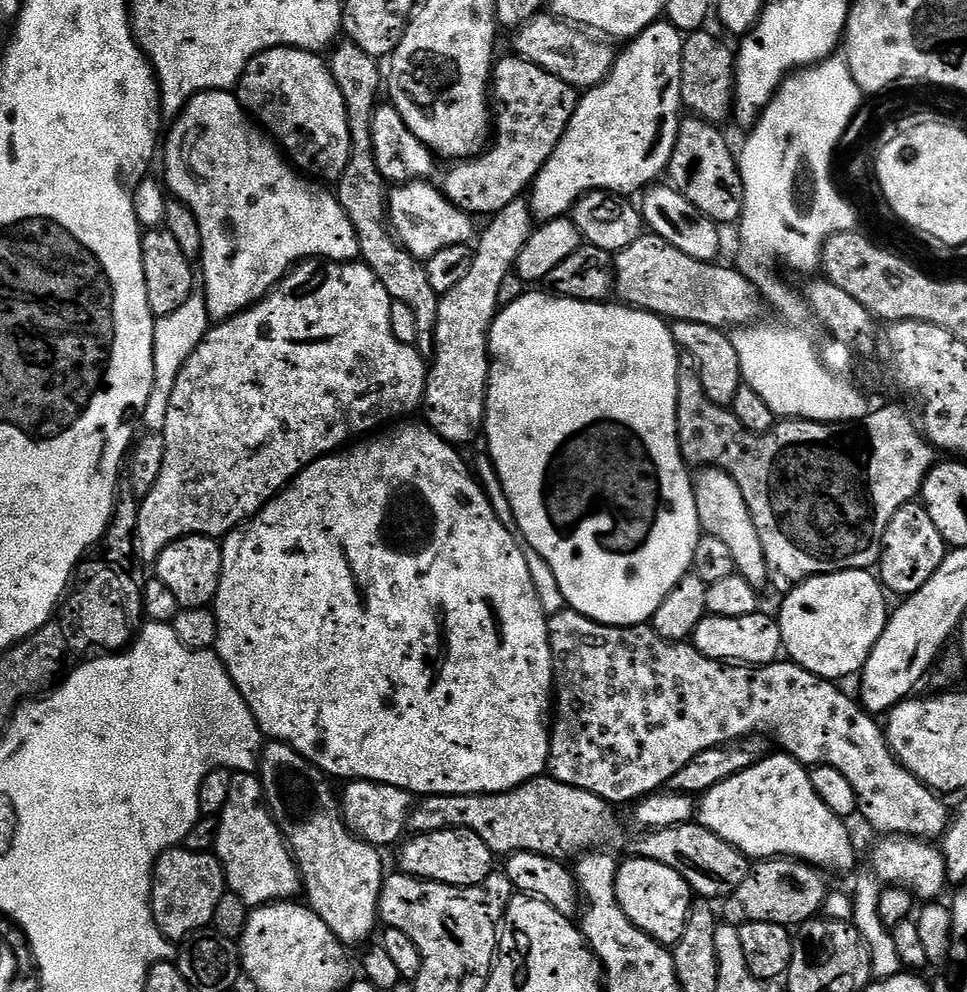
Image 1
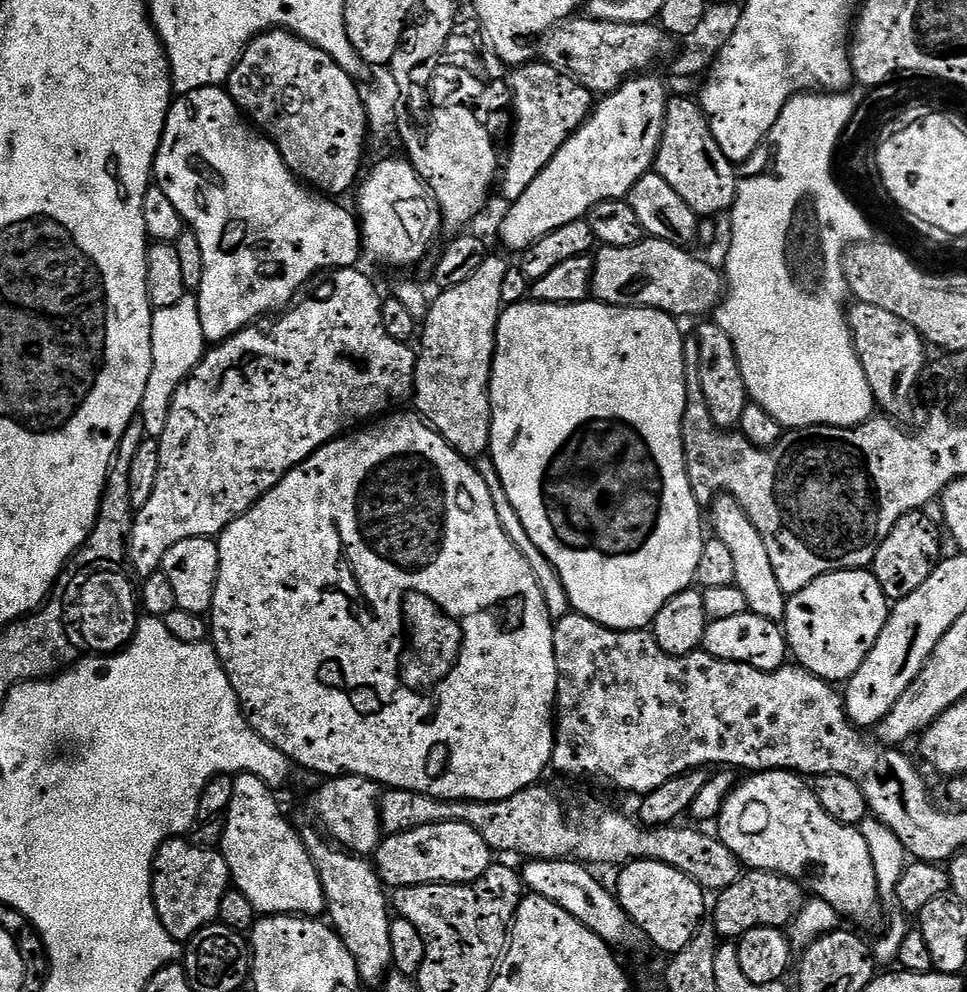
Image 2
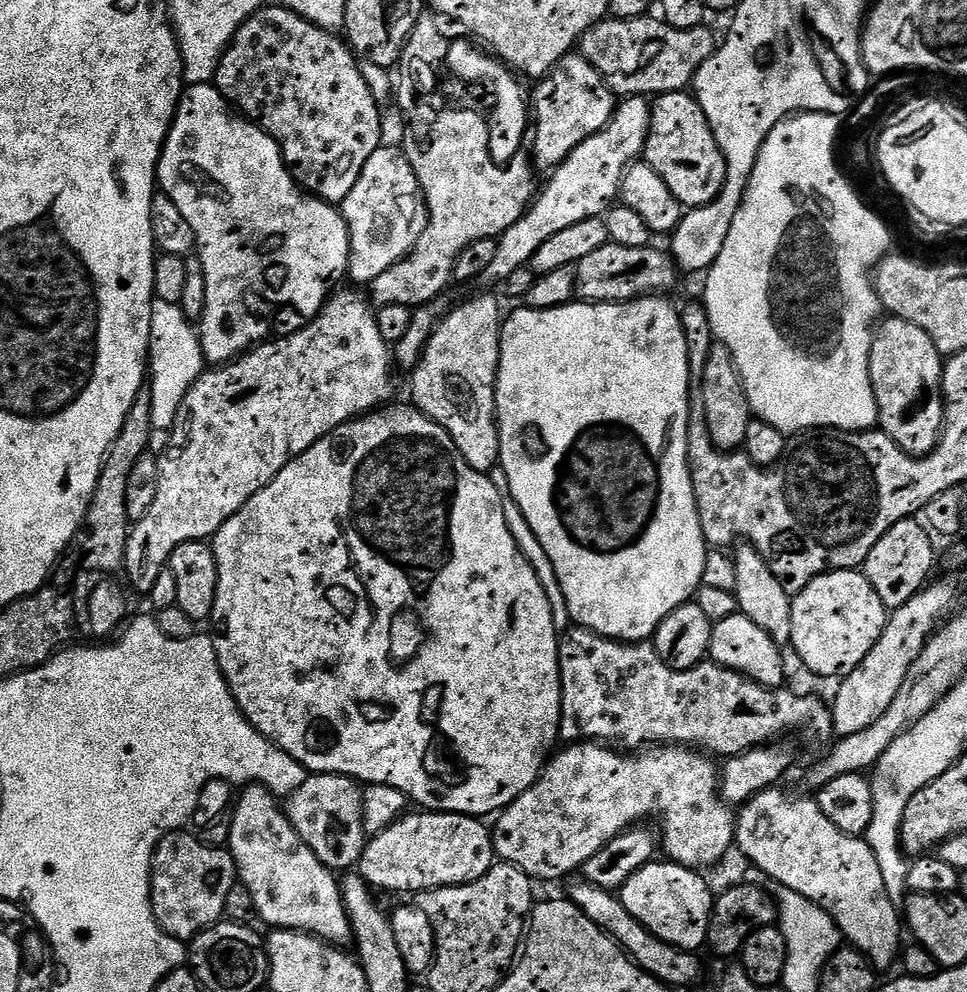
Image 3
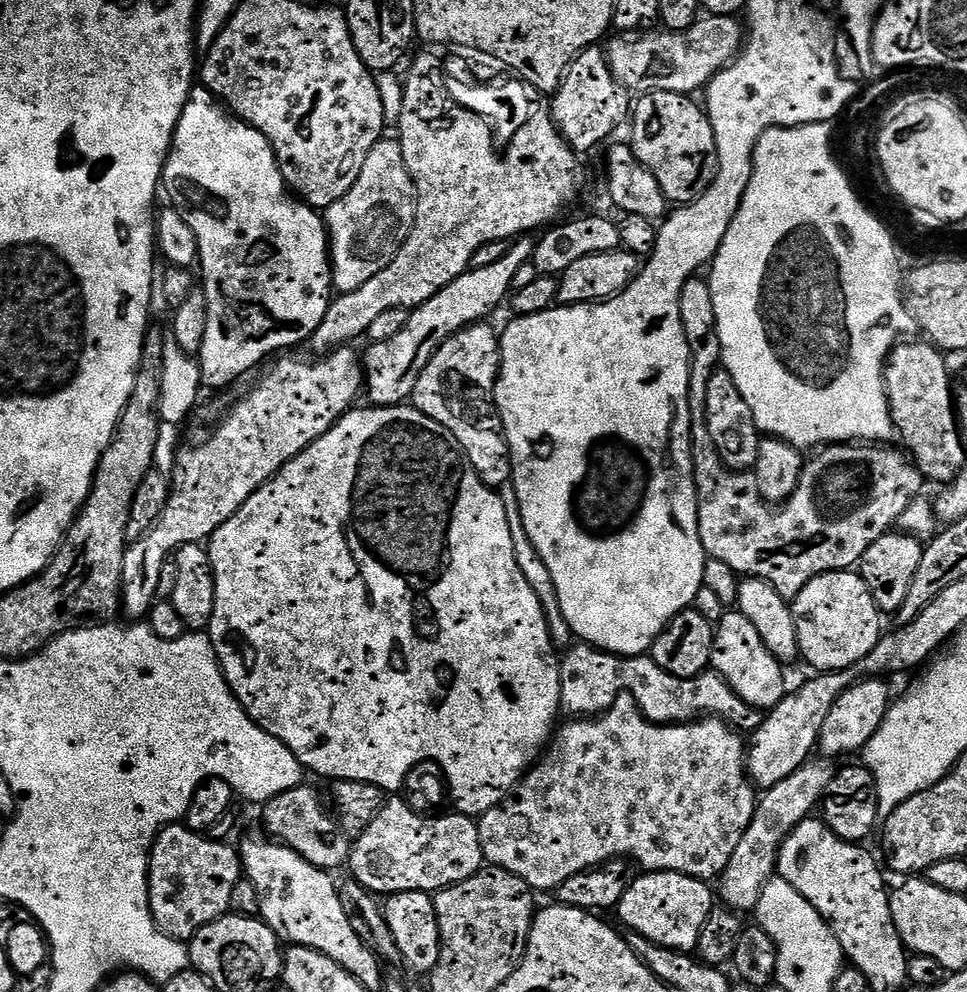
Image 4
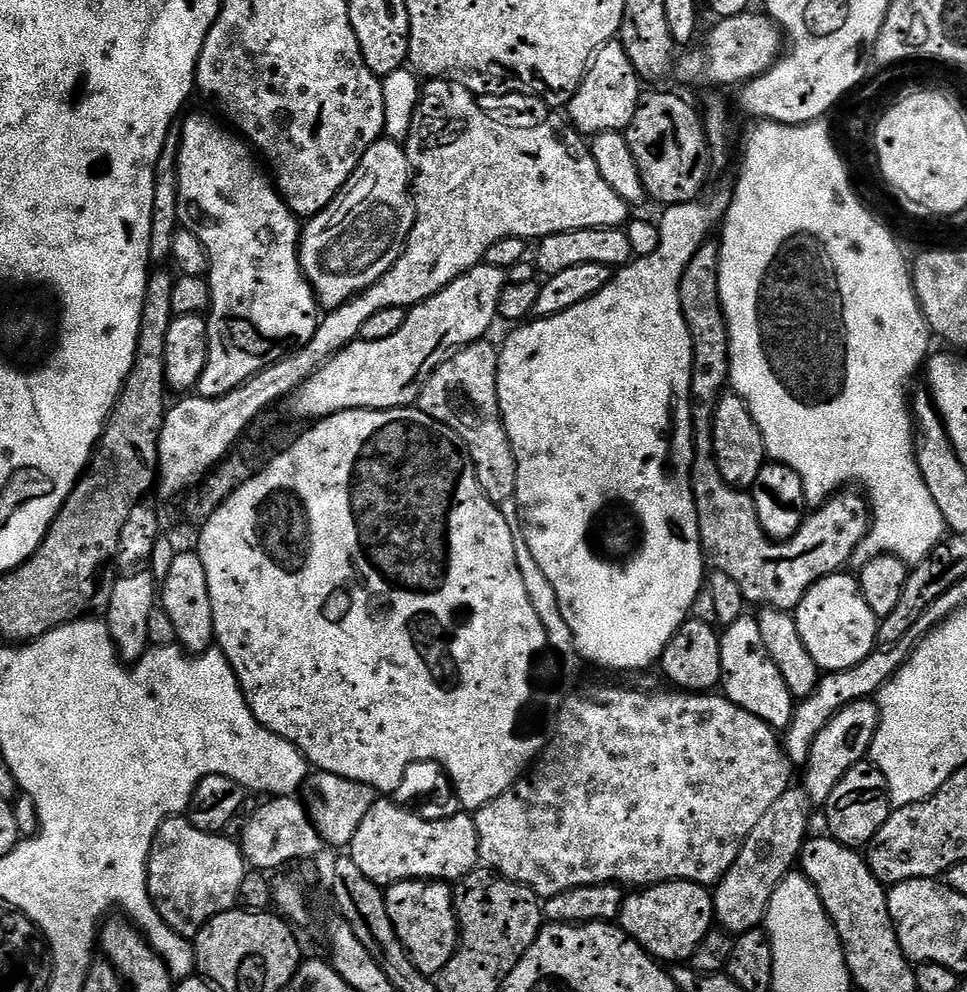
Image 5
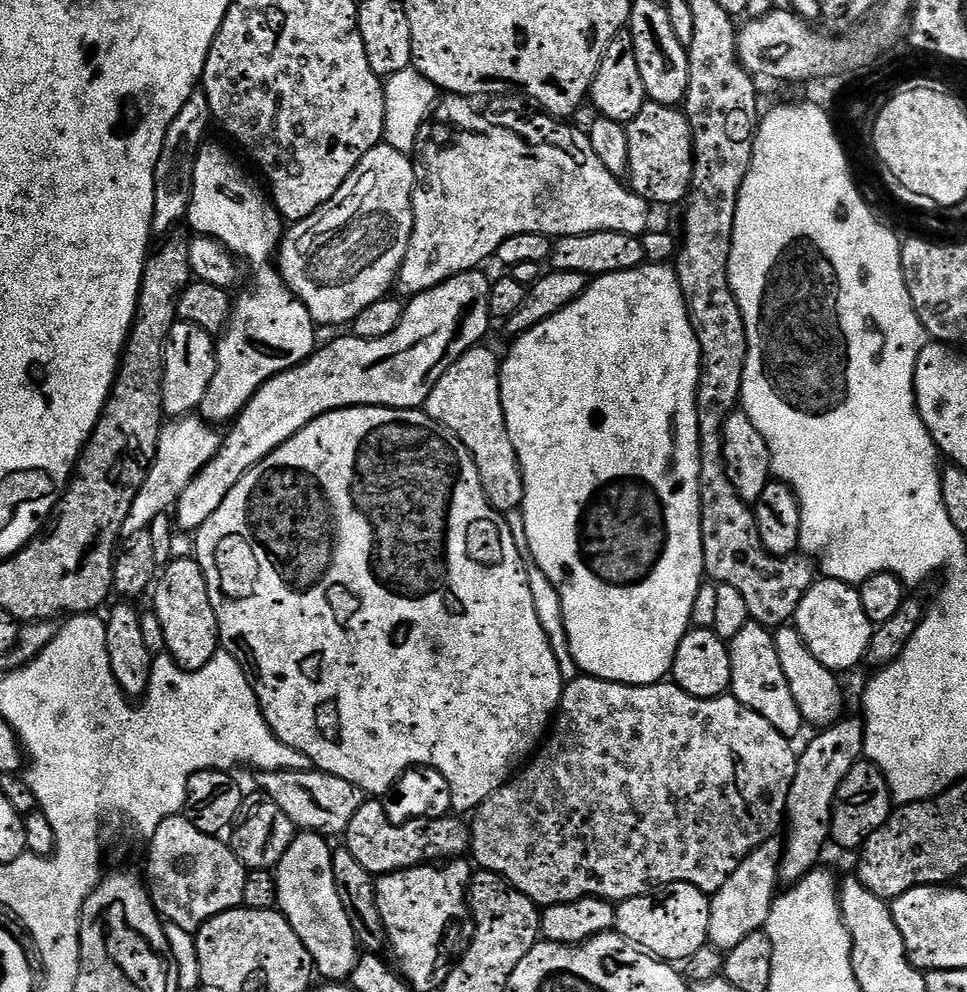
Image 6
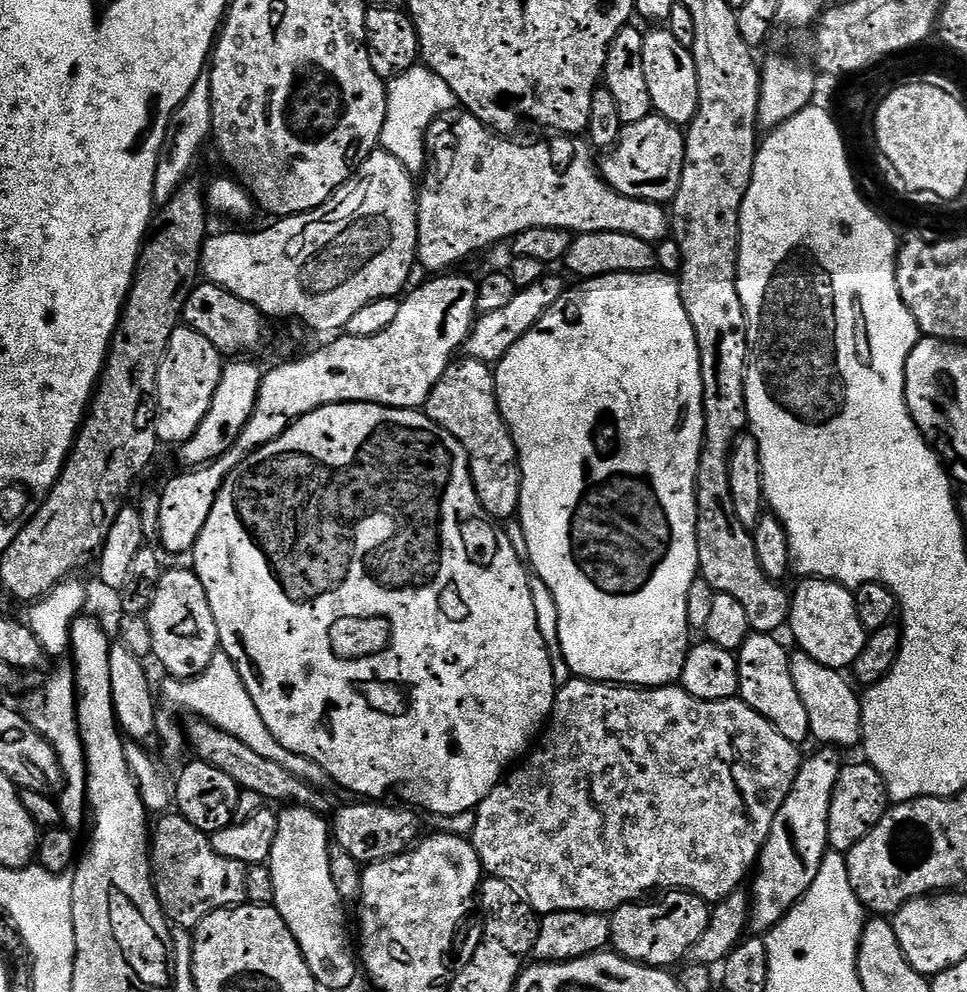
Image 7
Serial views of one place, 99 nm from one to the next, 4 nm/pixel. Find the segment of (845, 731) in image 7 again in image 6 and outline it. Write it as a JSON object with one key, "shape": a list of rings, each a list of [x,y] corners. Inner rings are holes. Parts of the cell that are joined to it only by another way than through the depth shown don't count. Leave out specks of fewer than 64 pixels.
{"shape":[[[781,626],[775,629],[778,662],[782,662],[782,674],[786,674],[786,682],[790,682],[790,694],[794,694],[794,702],[798,702],[798,710],[802,710],[805,725],[813,729],[823,730],[845,715],[844,696],[840,693],[837,673],[830,671],[805,646],[804,639],[794,626]]]}

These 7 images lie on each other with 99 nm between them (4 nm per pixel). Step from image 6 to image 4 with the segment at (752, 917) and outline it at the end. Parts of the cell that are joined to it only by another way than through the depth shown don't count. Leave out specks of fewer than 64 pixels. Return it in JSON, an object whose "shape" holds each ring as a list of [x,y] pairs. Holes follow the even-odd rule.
{"shape":[[[828,758],[809,759],[807,764],[802,765],[798,770],[794,770],[794,774],[790,774],[790,778],[786,778],[783,782],[778,782],[778,786],[767,789],[756,801],[756,813],[750,822],[750,826],[746,830],[746,834],[742,834],[742,842],[738,842],[738,850],[734,850],[734,858],[730,858],[730,862],[726,866],[724,875],[719,877],[720,892],[718,888],[718,896],[720,896],[725,905],[732,911],[741,914],[751,913],[758,906],[758,898],[762,898],[762,890],[766,886],[766,882],[773,879],[777,875],[778,865],[780,862],[780,848],[786,842],[788,835],[797,828],[800,823],[809,819],[813,815],[812,812],[821,807],[826,790],[830,786],[830,782],[836,776],[838,771],[837,765]]]}

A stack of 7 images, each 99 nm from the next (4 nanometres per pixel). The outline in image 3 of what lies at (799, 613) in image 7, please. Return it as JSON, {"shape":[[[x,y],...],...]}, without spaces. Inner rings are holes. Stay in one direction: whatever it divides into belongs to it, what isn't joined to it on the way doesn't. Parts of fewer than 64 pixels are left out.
{"shape":[[[833,570],[824,573],[823,576],[814,578],[801,592],[792,596],[792,643],[791,651],[796,651],[796,656],[813,672],[816,676],[836,676],[835,678],[843,678],[849,676],[852,671],[862,662],[862,658],[866,658],[866,654],[870,654],[870,650],[874,646],[874,642],[878,642],[878,638],[882,634],[882,630],[888,624],[889,609],[885,608],[882,598],[878,598],[878,594],[874,594],[874,586],[870,586],[868,579],[864,577],[863,571],[860,570]]]}

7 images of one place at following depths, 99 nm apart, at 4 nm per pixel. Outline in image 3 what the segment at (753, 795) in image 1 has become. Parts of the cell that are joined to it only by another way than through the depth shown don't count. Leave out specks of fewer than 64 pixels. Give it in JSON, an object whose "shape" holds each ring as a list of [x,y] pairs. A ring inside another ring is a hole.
{"shape":[[[768,788],[742,805],[736,816],[735,847],[741,848],[745,858],[753,860],[770,879],[777,880],[779,887],[794,890],[826,910],[839,926],[841,937],[857,948],[873,968],[883,970],[895,960],[897,963],[902,952],[902,916],[898,905],[890,902],[886,894],[878,858],[874,858],[867,839],[838,830],[822,814],[815,799],[791,796],[782,789]]]}

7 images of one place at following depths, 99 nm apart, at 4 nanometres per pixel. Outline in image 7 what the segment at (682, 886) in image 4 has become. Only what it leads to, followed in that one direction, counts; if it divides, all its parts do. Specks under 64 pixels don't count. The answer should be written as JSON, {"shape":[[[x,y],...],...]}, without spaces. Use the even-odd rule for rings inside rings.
{"shape":[[[679,890],[669,891],[661,896],[664,897],[657,904],[633,902],[623,904],[611,913],[610,944],[625,960],[632,960],[635,964],[647,964],[649,968],[667,969],[672,966],[668,964],[679,965],[691,953],[694,942],[698,942],[698,938],[706,934],[710,915],[709,901],[692,892]]]}

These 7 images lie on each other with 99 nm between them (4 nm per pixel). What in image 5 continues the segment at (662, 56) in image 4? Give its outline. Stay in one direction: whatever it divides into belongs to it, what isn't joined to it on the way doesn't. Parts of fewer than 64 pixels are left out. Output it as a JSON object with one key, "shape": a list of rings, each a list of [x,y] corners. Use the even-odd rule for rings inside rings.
{"shape":[[[749,10],[742,14],[734,14],[733,16],[717,19],[715,21],[716,25],[709,30],[708,37],[704,40],[704,48],[693,47],[691,50],[688,50],[693,50],[693,52],[688,52],[685,56],[683,53],[675,61],[675,79],[680,79],[684,84],[736,84],[735,86],[743,86],[754,77],[761,76],[764,72],[770,71],[782,55],[782,49],[786,44],[786,37],[780,31],[779,26],[772,21],[771,16],[763,11],[760,11],[761,13],[756,11]]]}

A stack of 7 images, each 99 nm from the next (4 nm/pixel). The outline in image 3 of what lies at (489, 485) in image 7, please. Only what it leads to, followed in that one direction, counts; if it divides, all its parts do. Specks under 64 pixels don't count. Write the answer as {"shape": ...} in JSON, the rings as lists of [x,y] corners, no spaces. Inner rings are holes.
{"shape":[[[476,296],[473,300],[468,300],[465,304],[460,304],[456,309],[449,311],[432,329],[432,337],[428,340],[428,345],[424,347],[424,354],[420,357],[420,361],[416,363],[412,376],[412,397],[411,403],[420,411],[425,412],[438,426],[442,426],[450,434],[450,438],[454,442],[454,446],[458,446],[458,450],[462,454],[462,458],[466,458],[466,462],[474,470],[488,474],[492,469],[497,467],[500,462],[500,427],[496,425],[496,375],[500,369],[500,330],[502,327],[502,315],[500,316],[500,304],[492,296]]]}

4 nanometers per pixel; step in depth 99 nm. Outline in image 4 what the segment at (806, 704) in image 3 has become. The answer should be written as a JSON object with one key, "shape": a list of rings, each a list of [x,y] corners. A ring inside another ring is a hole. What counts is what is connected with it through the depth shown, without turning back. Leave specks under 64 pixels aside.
{"shape":[[[583,642],[577,643],[563,653],[560,661],[560,702],[567,711],[568,708],[572,711],[573,717],[595,718],[610,706],[614,706],[616,699],[625,694],[631,694],[636,700],[637,708],[648,720],[653,720],[656,724],[686,724],[689,720],[719,718],[733,728],[751,734],[755,732],[762,719],[761,709],[744,702],[714,670],[703,672],[694,678],[678,678],[662,670],[662,666],[658,666],[658,662],[654,662],[651,655],[618,656],[614,652],[605,652],[602,648],[594,648],[591,644]]]}

